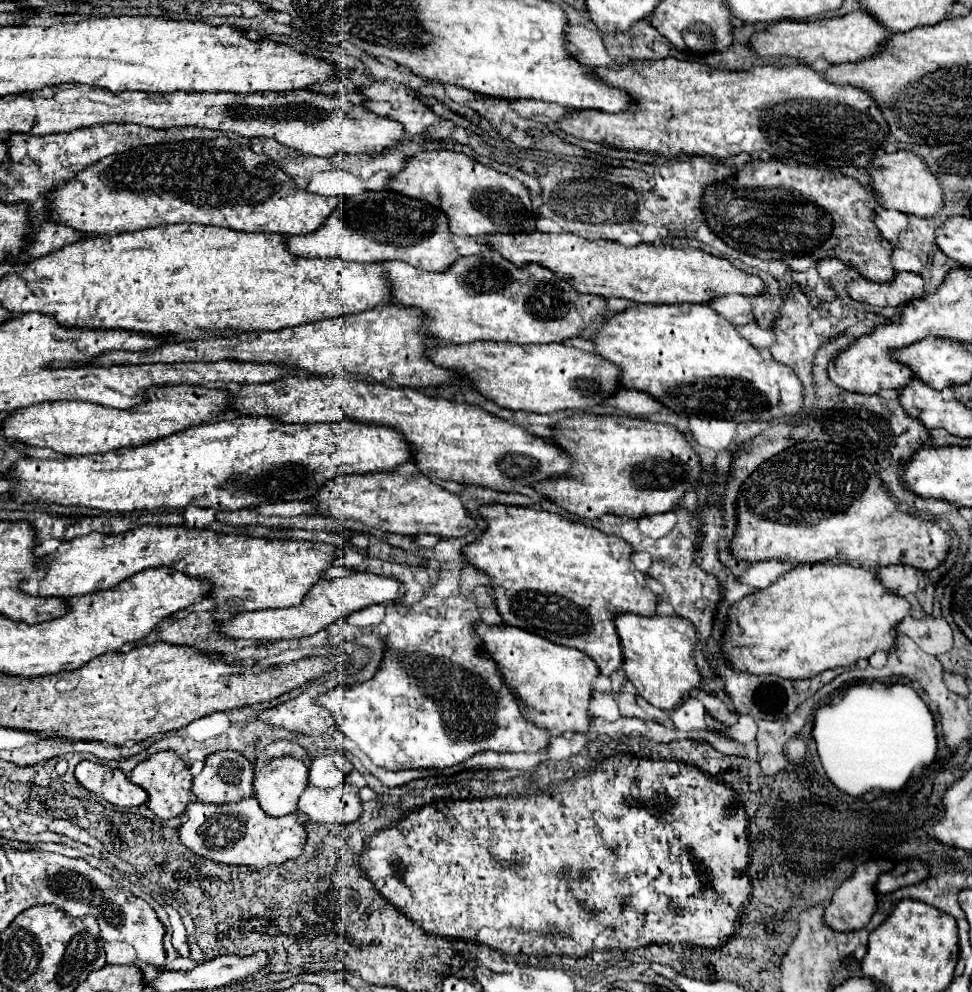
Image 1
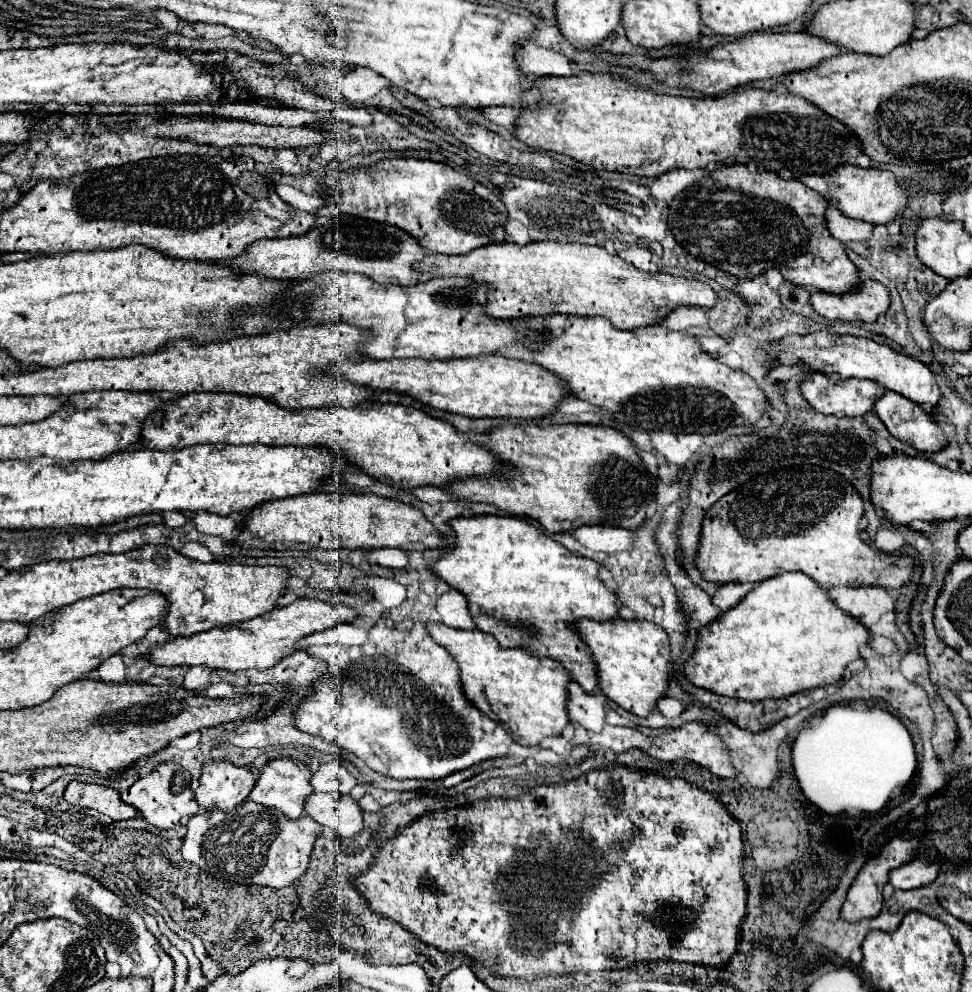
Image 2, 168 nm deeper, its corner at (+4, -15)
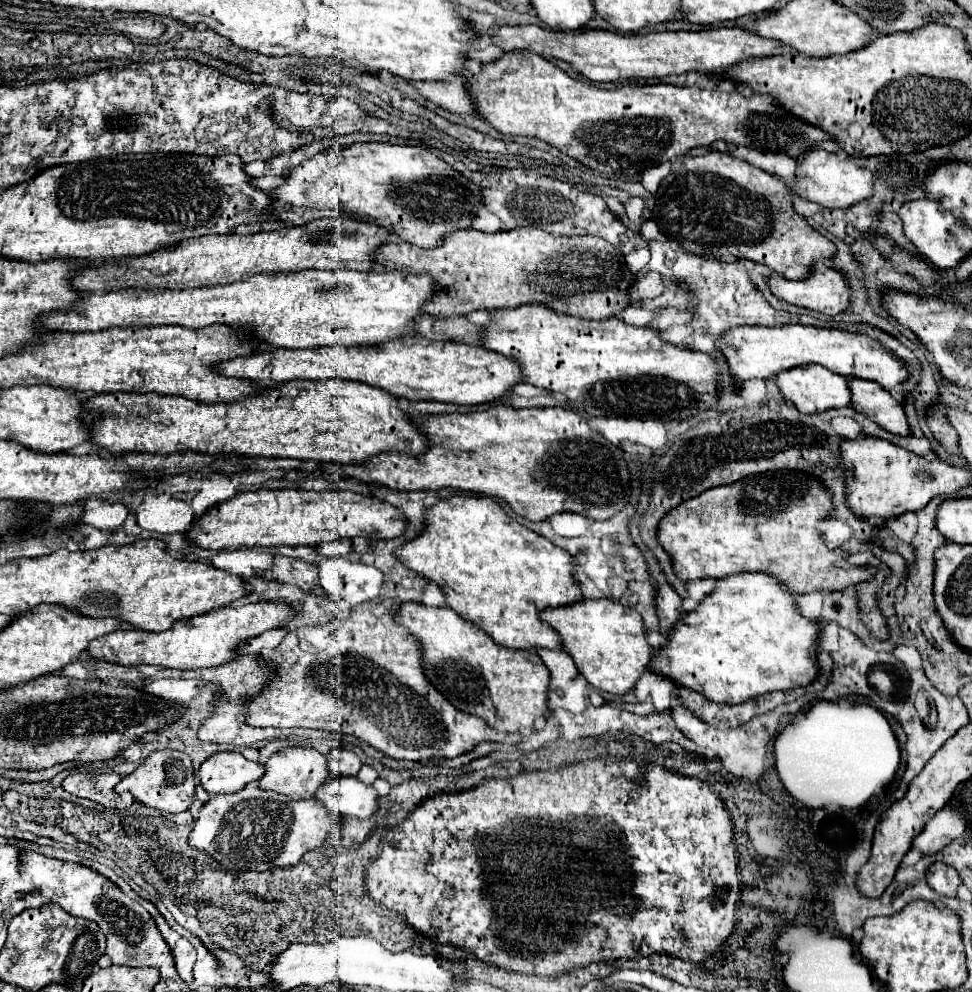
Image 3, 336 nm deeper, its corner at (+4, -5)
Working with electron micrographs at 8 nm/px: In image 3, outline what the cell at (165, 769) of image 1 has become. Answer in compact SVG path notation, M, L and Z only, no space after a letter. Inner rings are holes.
M162 750L162 752L152 752L142 766L138 766L132 774L122 778L116 786L118 792L130 792L138 802L158 808L164 812L184 812L190 808L194 800L194 768L190 758L184 752L176 750Z

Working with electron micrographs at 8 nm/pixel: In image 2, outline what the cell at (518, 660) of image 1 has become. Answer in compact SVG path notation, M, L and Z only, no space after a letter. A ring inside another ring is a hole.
M430 624L428 630L460 664L468 700L478 704L480 710L486 710L484 700L488 700L492 716L510 730L518 744L538 746L544 738L560 736L570 724L566 702L572 674L560 662L532 656L524 648L500 648L490 634L480 630L456 630L446 624Z

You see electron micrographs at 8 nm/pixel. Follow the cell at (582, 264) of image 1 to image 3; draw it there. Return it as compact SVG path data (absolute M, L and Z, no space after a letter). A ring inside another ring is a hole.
M514 228L508 232L496 232L496 234L484 234L484 232L476 232L476 230L456 230L456 234L448 234L448 238L444 238L442 246L436 248L418 248L412 246L408 242L384 242L380 244L380 248L374 250L374 264L386 270L404 270L404 272L416 272L416 274L430 274L432 280L436 282L436 298L432 298L432 302L428 302L428 306L424 306L424 314L430 314L434 318L448 318L448 316L462 316L468 314L472 310L494 310L494 308L518 308L522 304L544 304L544 306L552 306L552 310L556 310L558 314L568 314L568 316L576 316L576 318L588 318L588 320L602 320L602 318L610 318L616 312L620 312L622 308L626 308L630 304L628 300L628 288L632 284L632 274L624 264L624 256L606 240L602 238L594 238L594 236L552 236L546 234L544 230L538 228Z

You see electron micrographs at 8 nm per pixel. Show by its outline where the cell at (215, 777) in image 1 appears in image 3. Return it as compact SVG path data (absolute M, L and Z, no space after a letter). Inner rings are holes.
M216 752L204 760L198 772L200 784L208 794L234 794L262 776L264 766L246 760L238 752Z

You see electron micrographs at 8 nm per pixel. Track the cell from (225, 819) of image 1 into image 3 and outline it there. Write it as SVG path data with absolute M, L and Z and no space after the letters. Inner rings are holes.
M246 786L236 794L212 796L204 804L190 834L190 846L208 852L218 862L232 866L234 870L262 872L270 868L286 868L298 864L304 852L322 846L333 822L339 822L343 827L345 818L332 817L316 798L296 802L284 794ZM252 820L264 820L264 826L252 828Z

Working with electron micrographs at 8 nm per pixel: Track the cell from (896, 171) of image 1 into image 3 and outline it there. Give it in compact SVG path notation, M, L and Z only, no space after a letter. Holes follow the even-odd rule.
M810 150L808 154L804 154L804 158L800 158L796 166L794 194L810 202L816 202L824 208L848 208L856 202L872 198L872 182L874 182L872 172L858 166L848 156L830 154L824 150Z

